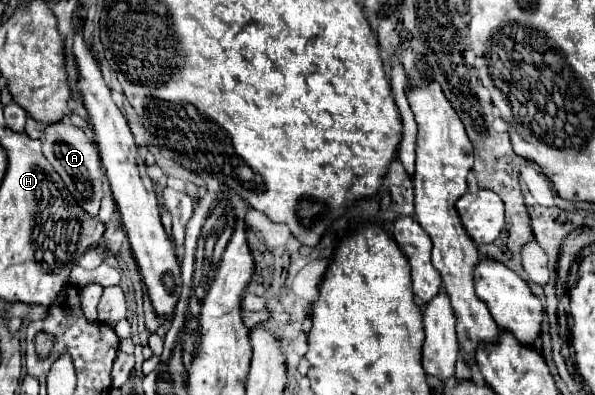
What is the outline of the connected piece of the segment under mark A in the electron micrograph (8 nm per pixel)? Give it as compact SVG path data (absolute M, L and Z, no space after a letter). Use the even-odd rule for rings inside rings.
M27 117L25 133L31 139L39 139L43 143L43 155L53 165L57 175L63 179L65 189L73 195L77 205L89 213L91 217L97 217L99 203L103 199L103 171L99 163L99 153L93 143L89 143L89 137L79 127L71 125L69 121L59 121L53 125L43 125L31 117Z

